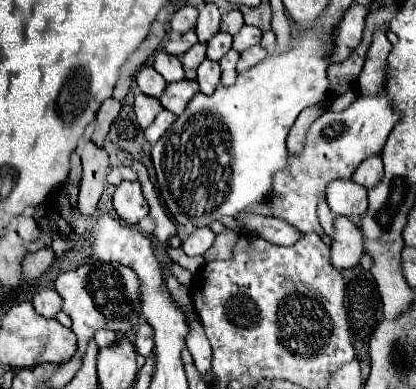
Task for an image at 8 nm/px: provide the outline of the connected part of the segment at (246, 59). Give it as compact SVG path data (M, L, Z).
M261 44L251 46L251 48L247 48L245 52L241 52L241 58L239 58L237 70L239 70L239 72L243 72L243 70L247 70L247 68L251 68L251 66L259 64L265 56L267 56L267 50L265 50Z

